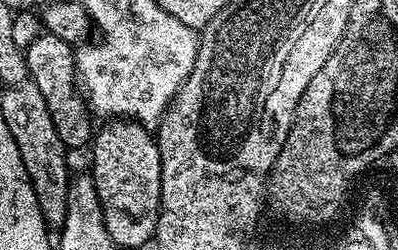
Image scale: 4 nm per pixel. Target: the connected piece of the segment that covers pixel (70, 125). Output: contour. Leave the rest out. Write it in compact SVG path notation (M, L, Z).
M42 32L23 51L28 81L33 82L35 88L39 88L40 95L47 102L59 140L70 151L77 150L80 146L88 147L95 134L95 125L93 126L94 119L84 97L79 96L74 47L59 36Z

